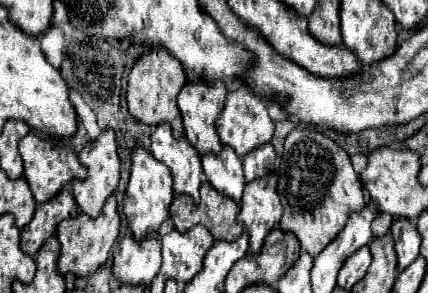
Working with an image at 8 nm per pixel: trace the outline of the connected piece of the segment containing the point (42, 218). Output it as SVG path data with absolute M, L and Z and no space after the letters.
M61 189L55 199L35 207L35 215L27 227L21 231L21 251L35 257L41 245L55 233L63 219L75 217L79 211L69 189Z

